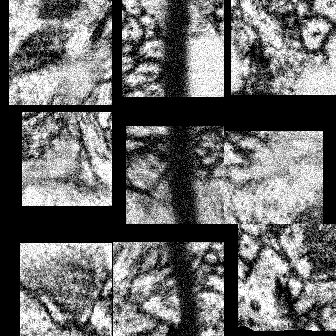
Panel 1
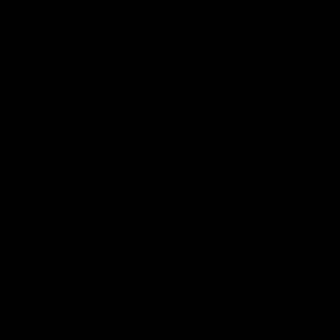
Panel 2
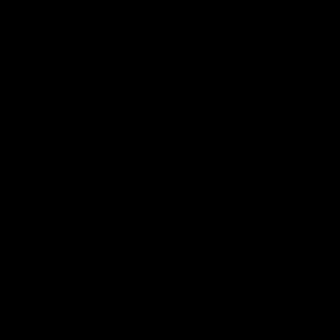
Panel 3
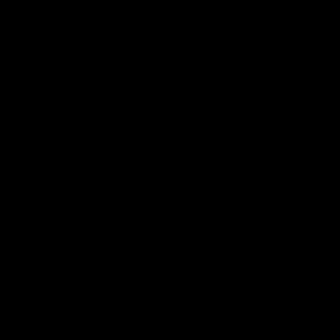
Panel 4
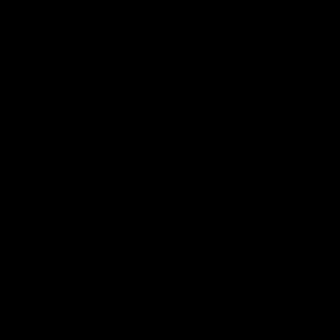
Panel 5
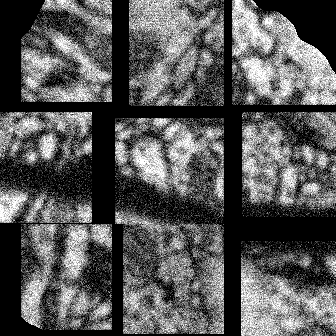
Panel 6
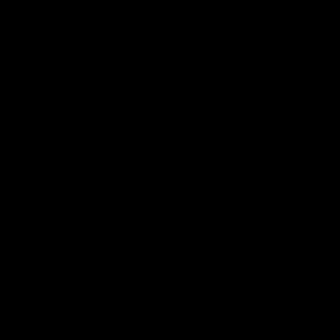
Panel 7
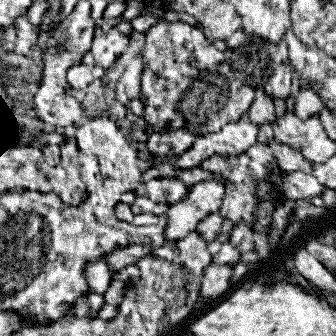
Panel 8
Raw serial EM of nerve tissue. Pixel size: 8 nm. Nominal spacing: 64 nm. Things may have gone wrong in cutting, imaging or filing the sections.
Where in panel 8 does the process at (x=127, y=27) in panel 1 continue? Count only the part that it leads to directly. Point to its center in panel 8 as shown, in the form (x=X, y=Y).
(x=214, y=279)

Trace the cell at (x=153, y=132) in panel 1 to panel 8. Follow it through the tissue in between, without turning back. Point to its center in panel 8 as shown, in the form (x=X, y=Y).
(x=31, y=252)

